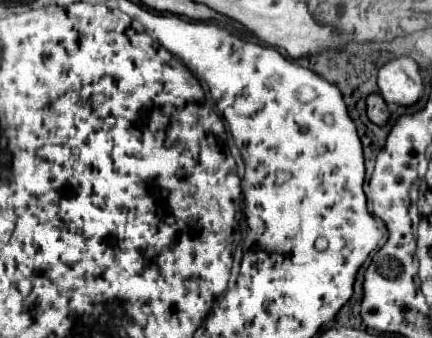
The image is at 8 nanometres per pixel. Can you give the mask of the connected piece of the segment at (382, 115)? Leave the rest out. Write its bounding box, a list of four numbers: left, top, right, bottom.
[366,93,390,125]

